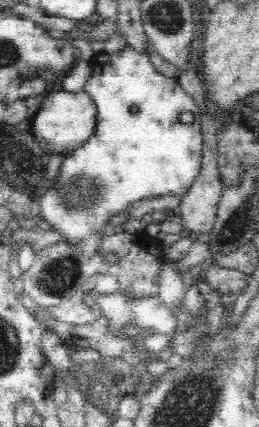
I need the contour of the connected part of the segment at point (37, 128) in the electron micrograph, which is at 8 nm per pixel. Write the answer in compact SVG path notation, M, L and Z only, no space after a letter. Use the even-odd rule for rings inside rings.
M64 89L53 93L46 92L40 98L39 106L36 111L30 115L26 123L26 130L32 130L31 136L39 144L49 156L66 156L83 146L88 138L92 137L93 131L96 129L97 112L92 99L86 92L66 92Z

